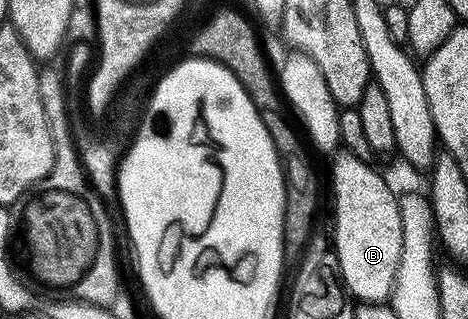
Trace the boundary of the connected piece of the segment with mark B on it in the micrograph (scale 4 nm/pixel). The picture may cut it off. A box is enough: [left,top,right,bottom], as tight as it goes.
[332,152,402,303]

